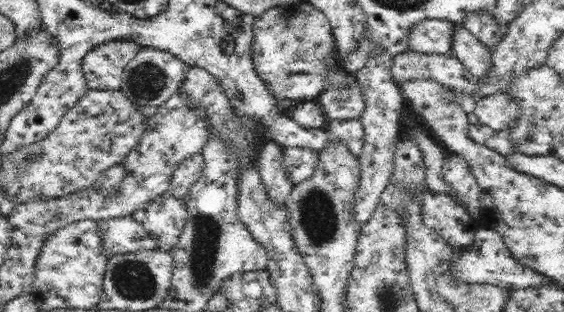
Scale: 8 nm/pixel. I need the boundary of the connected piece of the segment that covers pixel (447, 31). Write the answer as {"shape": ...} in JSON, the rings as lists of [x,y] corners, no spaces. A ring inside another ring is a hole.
{"shape":[[[428,19],[409,31],[408,50],[422,54],[447,54],[450,51],[453,24]]]}

